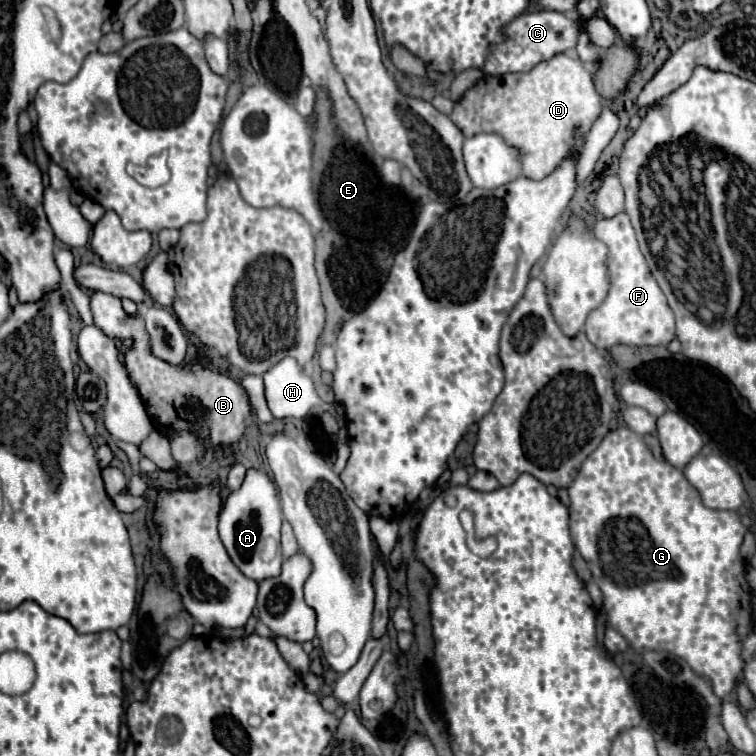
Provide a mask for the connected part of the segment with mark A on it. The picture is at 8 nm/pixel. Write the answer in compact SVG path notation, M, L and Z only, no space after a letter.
M249 467L239 489L231 491L223 501L219 513L219 537L239 571L253 579L263 581L267 577L277 577L281 573L283 555L279 549L279 529L281 529L281 505L275 483L265 471Z

